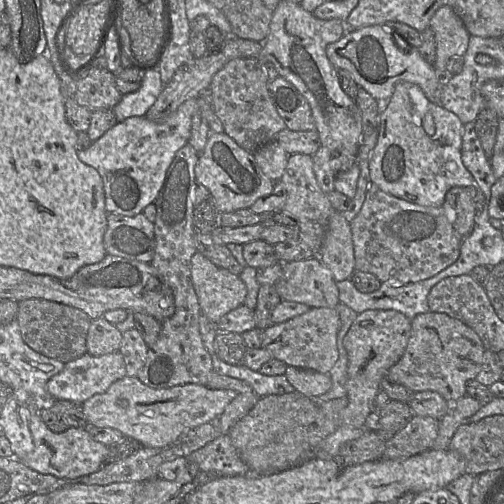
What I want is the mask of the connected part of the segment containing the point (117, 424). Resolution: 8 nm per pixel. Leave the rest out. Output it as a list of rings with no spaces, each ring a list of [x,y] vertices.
[[[125,376],[104,393],[95,394],[83,402],[82,409],[90,427],[114,428],[125,437],[139,441],[143,447],[162,448],[175,442],[185,432],[215,420],[237,394],[196,383],[152,388],[137,377]]]

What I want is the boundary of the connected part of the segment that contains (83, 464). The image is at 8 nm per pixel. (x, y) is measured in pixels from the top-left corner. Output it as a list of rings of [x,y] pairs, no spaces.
[[[31,397],[27,403],[29,428],[33,437],[34,450],[22,461],[27,467],[42,474],[58,478],[74,479],[98,471],[105,463],[109,447],[96,441],[89,429],[69,427],[61,433],[54,433],[40,416],[42,405]]]

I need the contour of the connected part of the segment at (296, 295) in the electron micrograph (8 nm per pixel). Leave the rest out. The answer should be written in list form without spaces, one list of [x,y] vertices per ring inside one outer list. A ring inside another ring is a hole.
[[[318,256],[283,264],[283,273],[274,284],[282,300],[306,304],[310,308],[335,308],[340,303],[337,282]]]

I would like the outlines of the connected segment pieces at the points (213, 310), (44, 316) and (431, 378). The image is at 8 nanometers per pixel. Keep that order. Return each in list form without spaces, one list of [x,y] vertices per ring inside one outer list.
[[[200,252],[191,259],[191,277],[201,314],[217,324],[228,312],[244,304],[247,288],[238,275],[219,268]]]
[[[27,299],[18,302],[17,321],[23,341],[34,351],[63,363],[86,353],[86,338],[91,318],[82,310],[45,299]]]
[[[428,311],[411,319],[411,333],[401,358],[387,372],[390,379],[402,384],[413,392],[435,391],[449,403],[466,395],[466,382],[475,379],[479,373],[485,352],[479,335],[462,321],[445,313]]]

